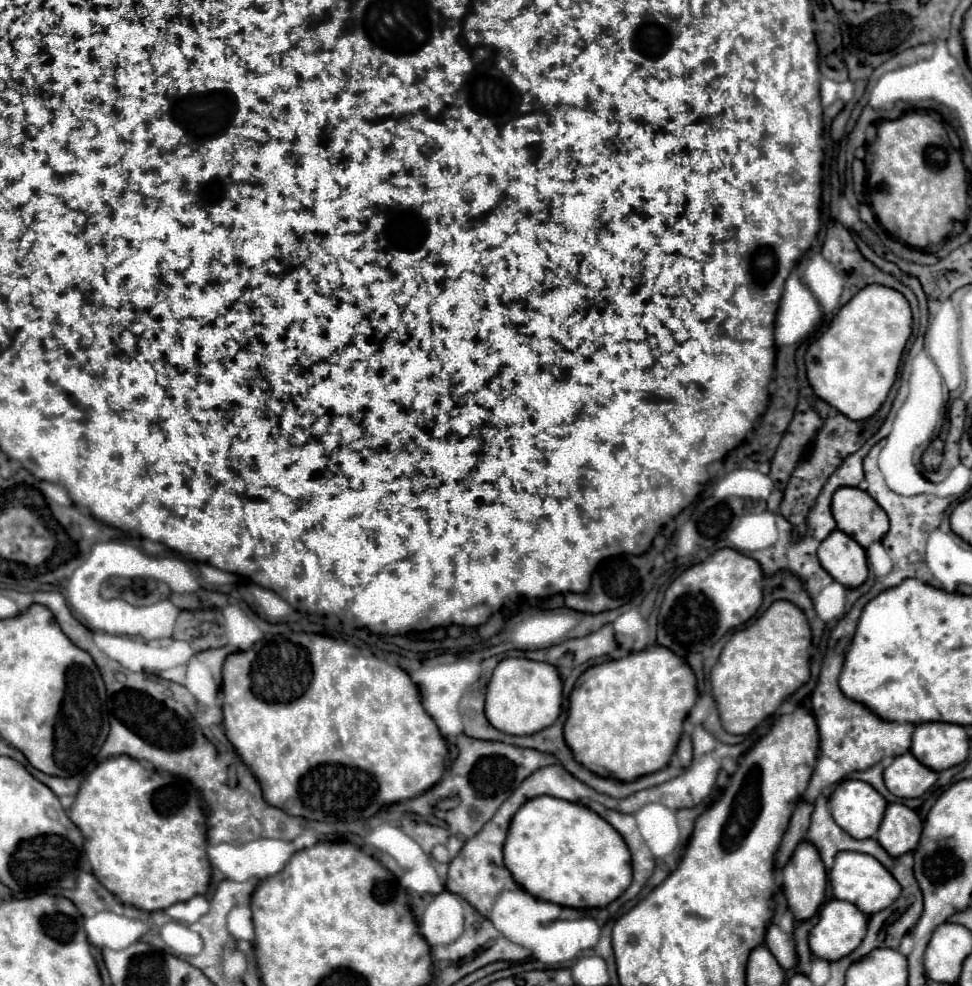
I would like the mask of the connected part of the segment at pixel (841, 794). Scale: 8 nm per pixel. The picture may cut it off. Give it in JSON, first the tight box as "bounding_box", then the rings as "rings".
{"bounding_box":[829,781,887,839],"rings":[[[841,781],[831,799],[829,811],[835,823],[853,839],[875,837],[887,801],[865,781]]]}

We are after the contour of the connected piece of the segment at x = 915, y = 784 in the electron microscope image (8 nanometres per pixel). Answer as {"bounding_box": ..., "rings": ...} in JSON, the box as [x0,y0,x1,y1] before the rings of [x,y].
{"bounding_box":[883,753,937,797],"rings":[[[903,753],[885,767],[883,779],[895,797],[921,797],[937,781],[937,773],[925,769],[911,753]]]}

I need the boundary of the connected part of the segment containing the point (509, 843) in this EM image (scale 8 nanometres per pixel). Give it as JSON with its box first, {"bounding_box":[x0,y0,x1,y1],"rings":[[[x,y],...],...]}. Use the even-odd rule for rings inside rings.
{"bounding_box":[503,797,631,907],"rings":[[[535,797],[515,813],[503,853],[517,885],[541,901],[565,907],[607,907],[631,881],[629,849],[617,831],[591,809],[557,797]]]}

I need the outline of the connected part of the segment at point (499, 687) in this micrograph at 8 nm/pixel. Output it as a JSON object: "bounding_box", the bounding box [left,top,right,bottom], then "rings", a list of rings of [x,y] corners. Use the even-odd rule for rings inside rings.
{"bounding_box":[487,659,561,735],"rings":[[[503,659],[487,685],[487,721],[507,735],[533,735],[553,725],[561,713],[561,679],[553,665],[531,659]]]}

